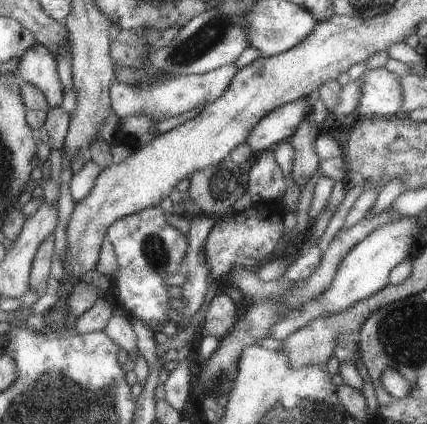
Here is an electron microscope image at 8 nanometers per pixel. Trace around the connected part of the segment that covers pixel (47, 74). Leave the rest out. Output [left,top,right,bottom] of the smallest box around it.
[17,45,65,110]

